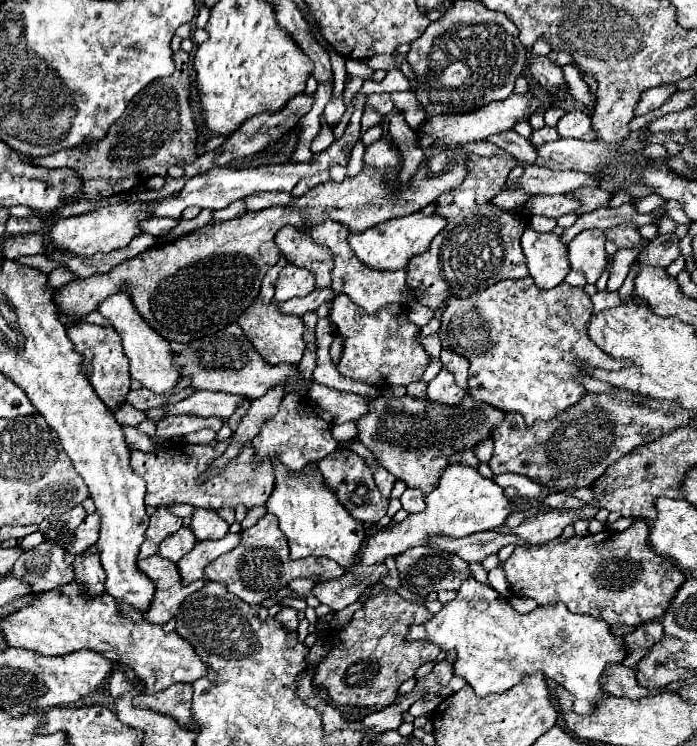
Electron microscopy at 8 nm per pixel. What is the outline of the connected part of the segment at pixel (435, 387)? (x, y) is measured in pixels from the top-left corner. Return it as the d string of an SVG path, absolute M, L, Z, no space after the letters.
M441 370L437 378L427 384L427 398L443 406L457 406L465 396L467 396L467 390L459 388L447 370Z

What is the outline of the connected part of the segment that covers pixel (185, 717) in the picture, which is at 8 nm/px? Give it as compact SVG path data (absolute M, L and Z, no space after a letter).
M175 684L175 686L169 686L167 690L161 690L151 696L149 694L137 696L135 706L173 716L181 726L189 726L189 722L191 722L191 696L193 696L191 684Z

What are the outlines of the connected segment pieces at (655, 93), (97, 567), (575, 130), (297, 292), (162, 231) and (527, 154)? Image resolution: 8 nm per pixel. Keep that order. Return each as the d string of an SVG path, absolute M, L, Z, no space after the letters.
M665 84L665 86L649 88L647 92L641 94L641 102L639 102L635 114L637 114L637 116L643 116L643 114L647 114L647 112L651 112L651 110L655 110L655 108L661 108L661 106L669 100L669 96L671 96L673 92L677 92L677 84L671 84L671 86Z
M81 552L75 560L73 560L73 568L75 568L75 582L85 582L85 590L87 594L103 594L105 592L105 570L99 562L97 554L91 552Z
M567 112L559 124L557 132L561 138L579 138L579 140L595 140L595 132L591 126L591 116L585 112Z
M289 264L281 270L277 286L275 286L275 302L287 302L295 296L307 296L315 288L313 274L307 268L299 268Z
M153 216L153 218L145 220L141 226L147 234L159 238L159 236L167 236L177 224L179 224L179 220L175 220L175 218L157 218L157 216Z
M509 130L507 132L507 150L517 158L517 160L523 160L527 164L535 164L535 158L537 158L537 152L535 152L535 146L521 138L515 130Z

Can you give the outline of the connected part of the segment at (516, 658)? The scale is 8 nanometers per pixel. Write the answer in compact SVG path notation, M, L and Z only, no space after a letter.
M469 578L463 582L463 586L457 590L457 596L443 604L443 608L427 622L409 626L407 640L429 640L435 642L443 652L455 650L457 660L453 666L453 676L459 676L467 680L467 684L473 688L477 696L487 694L501 694L515 686L523 674L543 672L549 680L561 684L565 690L573 694L575 712L577 714L589 714L593 712L595 704L605 694L601 690L601 676L605 668L611 662L623 662L625 650L623 650L623 638L617 638L609 632L609 624L605 624L599 618L591 618L585 614L573 614L567 610L567 606L551 604L551 606L537 606L529 614L519 614L507 598L503 598L499 592L495 592L491 586L485 586L477 582L475 578Z

